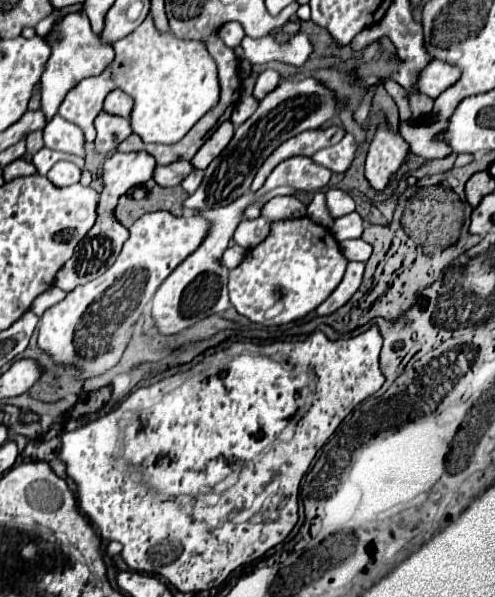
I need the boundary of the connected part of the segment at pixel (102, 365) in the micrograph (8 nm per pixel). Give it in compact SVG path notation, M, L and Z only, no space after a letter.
M158 210L158 212L148 212L142 218L138 218L130 226L130 238L126 240L118 260L100 278L96 278L88 284L76 286L72 292L66 294L66 298L62 302L58 302L56 306L52 306L44 312L40 334L38 334L38 346L42 350L46 350L54 358L54 362L80 366L82 378L90 378L90 376L102 374L108 368L112 368L120 360L120 356L130 340L132 324L144 312L144 306L152 300L156 288L168 278L168 274L188 254L192 254L192 250L196 250L196 246L200 246L200 238L204 238L206 232L208 232L208 222L198 216L174 216L166 210Z

